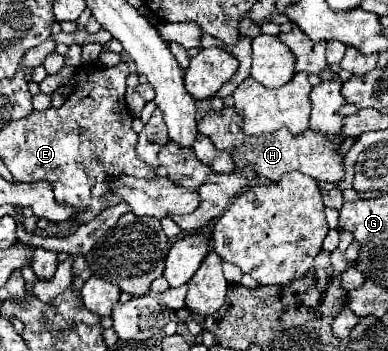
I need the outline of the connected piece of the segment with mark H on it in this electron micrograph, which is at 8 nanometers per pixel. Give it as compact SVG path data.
M224 108L222 116L216 116L214 112L210 112L208 116L204 116L202 122L198 122L198 128L202 134L206 134L212 140L216 150L230 152L234 166L238 170L252 168L260 176L272 182L278 182L284 174L294 172L294 170L306 176L312 176L314 180L324 180L324 182L334 182L334 184L344 180L344 156L338 154L338 148L344 142L342 136L332 136L330 140L328 136L322 136L320 132L314 132L314 130L306 130L294 136L288 128L280 128L270 134L248 138L242 132L242 118L236 114L234 108Z

